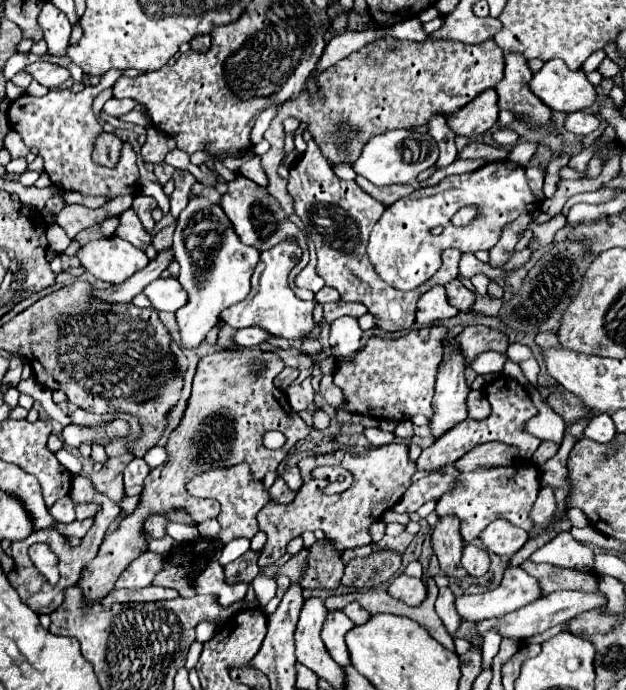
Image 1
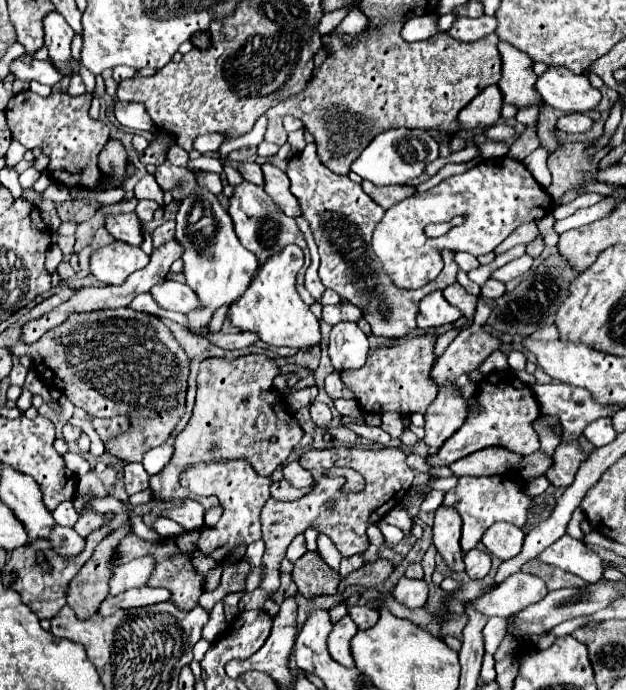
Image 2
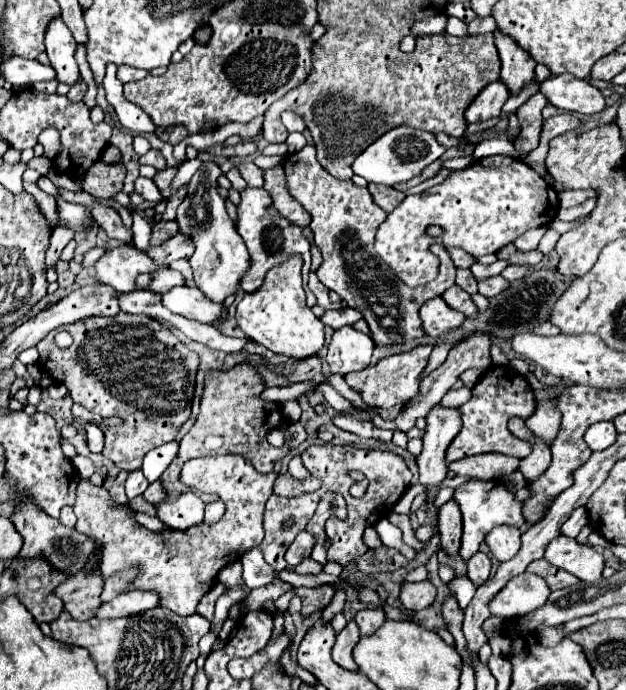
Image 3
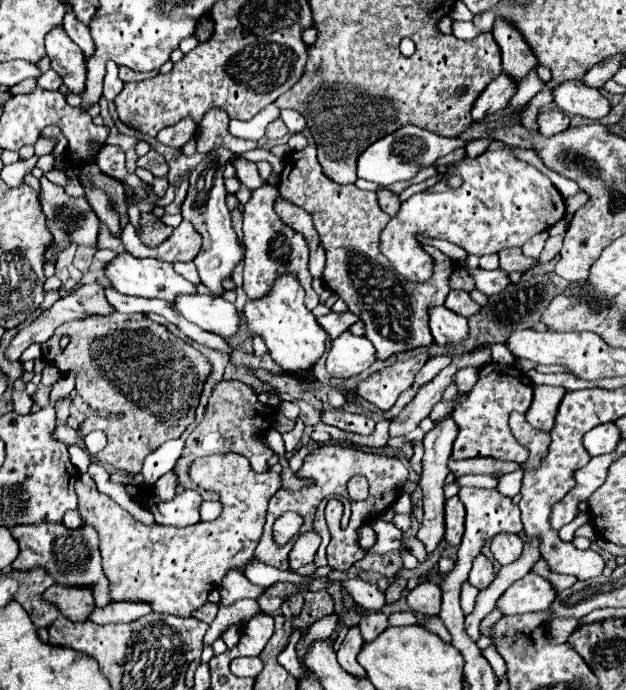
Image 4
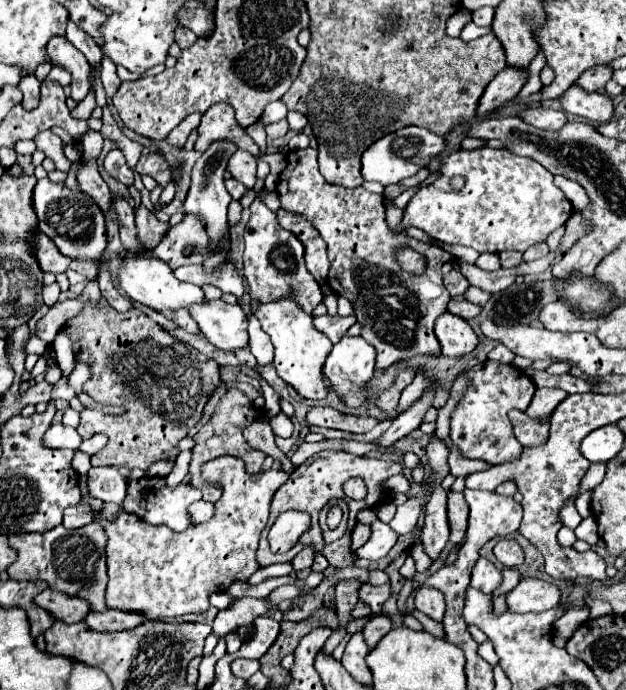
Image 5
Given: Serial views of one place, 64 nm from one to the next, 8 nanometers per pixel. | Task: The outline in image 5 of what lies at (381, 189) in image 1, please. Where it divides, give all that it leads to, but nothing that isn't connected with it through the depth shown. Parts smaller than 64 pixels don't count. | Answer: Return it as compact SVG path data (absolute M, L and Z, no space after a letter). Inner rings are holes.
M390 200L388 206L386 206L386 222L388 222L388 226L390 226L390 228L398 228L400 216L402 216L402 210Z

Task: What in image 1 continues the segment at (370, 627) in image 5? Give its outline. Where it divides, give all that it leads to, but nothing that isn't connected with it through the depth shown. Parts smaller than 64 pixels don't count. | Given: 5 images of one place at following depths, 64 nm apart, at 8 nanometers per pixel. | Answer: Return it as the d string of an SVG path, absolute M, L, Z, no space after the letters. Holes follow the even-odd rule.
M350 602L348 606L344 606L344 614L354 622L354 624L364 624L364 620L368 620L368 612L360 606L360 604L356 604L356 602Z

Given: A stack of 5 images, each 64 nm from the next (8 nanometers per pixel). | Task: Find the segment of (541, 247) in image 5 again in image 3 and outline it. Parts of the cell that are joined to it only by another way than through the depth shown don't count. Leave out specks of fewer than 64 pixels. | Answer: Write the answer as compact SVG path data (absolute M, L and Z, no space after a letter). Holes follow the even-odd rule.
M540 226L540 228L526 230L522 236L518 236L518 238L514 240L514 246L516 246L518 250L522 250L522 252L528 252L528 250L532 250L532 248L538 246L542 234L544 234L544 228L542 228L542 226Z

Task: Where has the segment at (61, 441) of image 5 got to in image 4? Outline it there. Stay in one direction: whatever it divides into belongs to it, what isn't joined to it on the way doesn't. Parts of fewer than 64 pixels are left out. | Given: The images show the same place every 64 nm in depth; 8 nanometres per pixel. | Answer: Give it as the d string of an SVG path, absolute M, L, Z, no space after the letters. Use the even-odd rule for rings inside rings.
M68 425L60 426L54 430L54 438L60 439L64 444L72 444L74 436L76 436L75 430Z

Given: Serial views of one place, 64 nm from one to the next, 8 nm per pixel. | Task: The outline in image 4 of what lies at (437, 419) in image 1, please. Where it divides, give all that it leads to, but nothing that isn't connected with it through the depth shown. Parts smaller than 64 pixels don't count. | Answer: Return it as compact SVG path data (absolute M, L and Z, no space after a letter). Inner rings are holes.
M444 416L440 420L434 422L434 428L430 432L426 432L424 436L424 458L422 458L422 474L418 480L418 486L424 492L424 520L420 524L420 530L416 534L416 538L420 542L424 542L426 552L432 552L436 548L436 544L442 540L442 532L444 532L444 478L448 476L448 458L452 452L452 444L454 438L458 436L458 424L454 422L452 416Z

